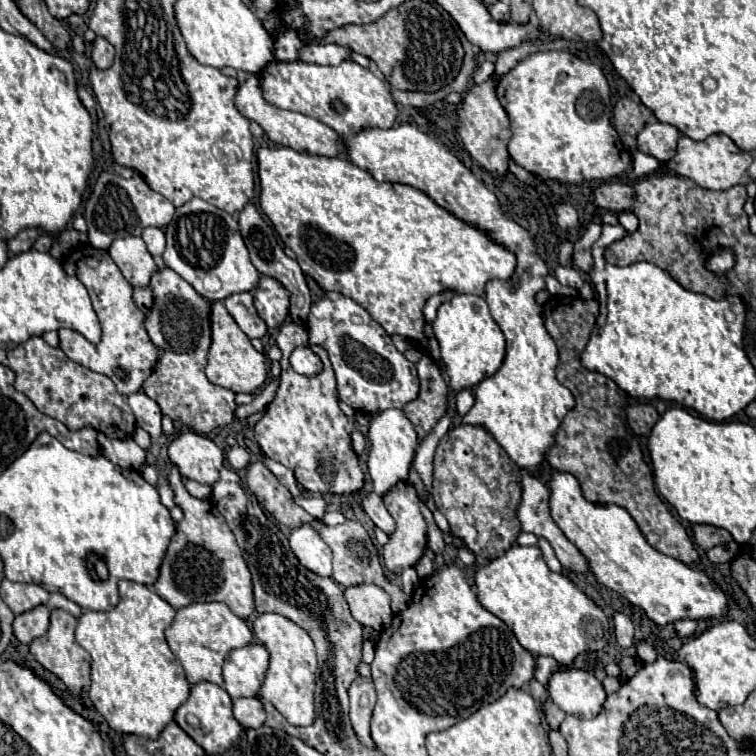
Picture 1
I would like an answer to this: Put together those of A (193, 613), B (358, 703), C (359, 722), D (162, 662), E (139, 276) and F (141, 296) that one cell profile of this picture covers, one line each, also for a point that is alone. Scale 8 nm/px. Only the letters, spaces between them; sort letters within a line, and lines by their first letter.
A
B C
D
E
F

